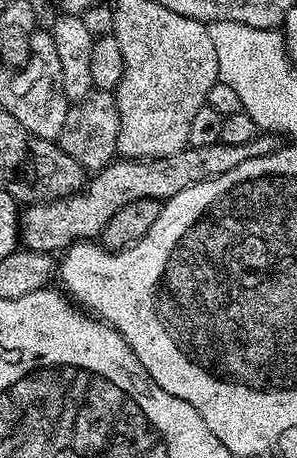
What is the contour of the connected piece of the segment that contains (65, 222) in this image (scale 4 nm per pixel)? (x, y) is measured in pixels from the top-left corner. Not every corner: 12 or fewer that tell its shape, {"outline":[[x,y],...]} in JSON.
{"outline":[[275,136],[117,159],[77,193],[29,204],[25,249],[99,238],[134,199],[163,203],[271,153]]}

